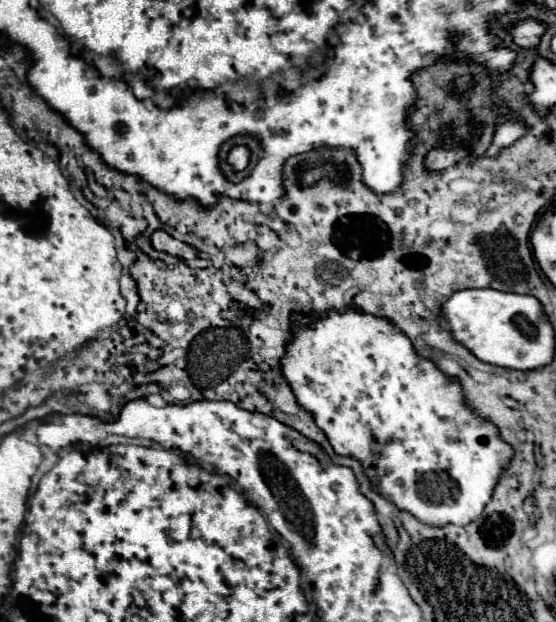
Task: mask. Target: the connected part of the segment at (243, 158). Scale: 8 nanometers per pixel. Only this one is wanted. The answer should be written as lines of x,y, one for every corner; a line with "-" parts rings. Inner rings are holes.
240,144
234,146
234,148
230,148
226,162
230,164
230,168
234,172
246,170
248,168
248,162
250,162
250,148
248,146
240,146

